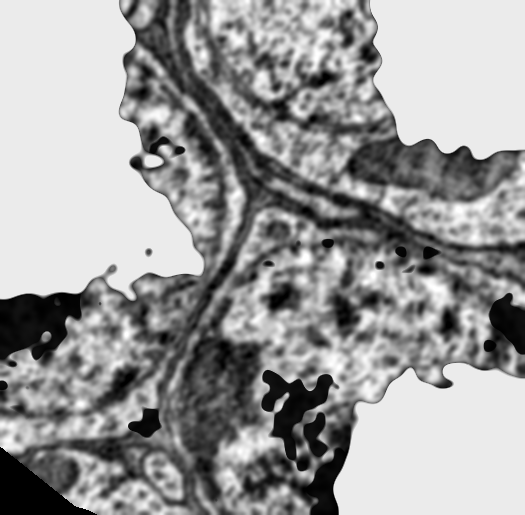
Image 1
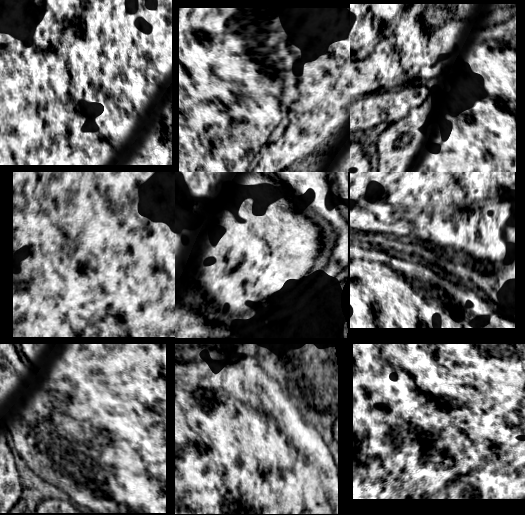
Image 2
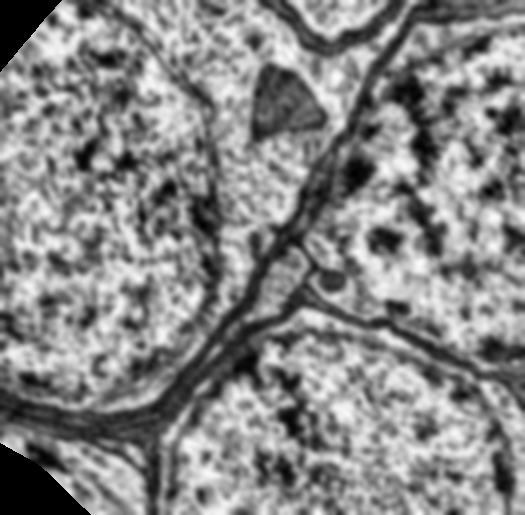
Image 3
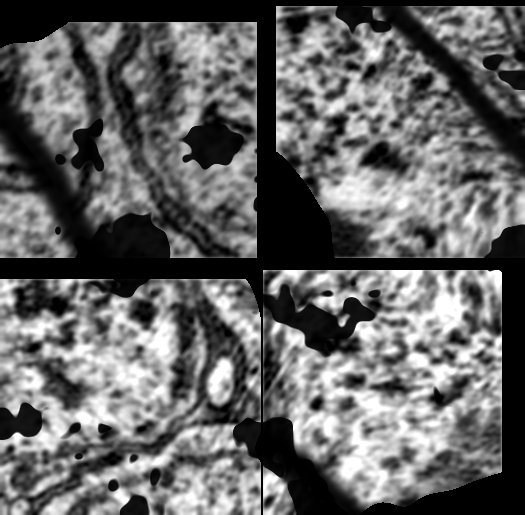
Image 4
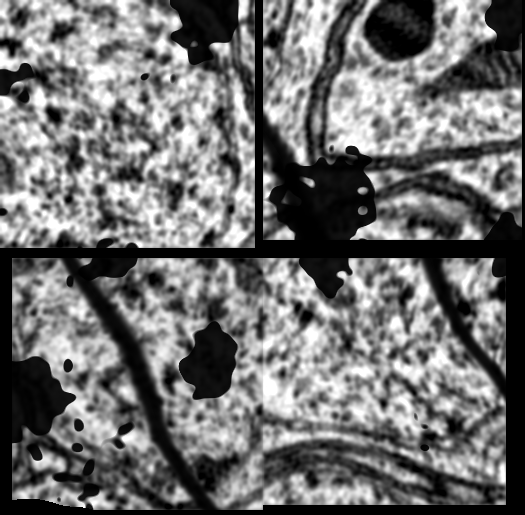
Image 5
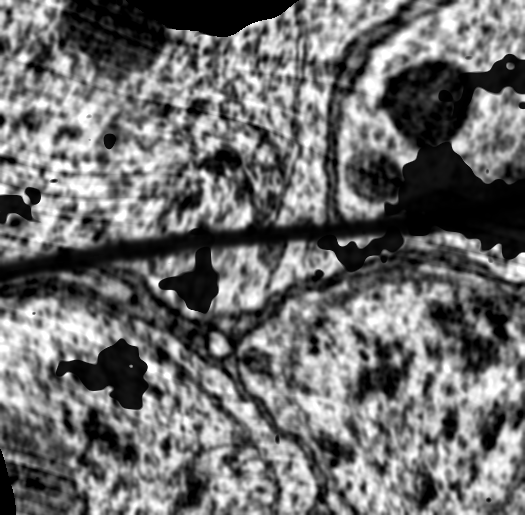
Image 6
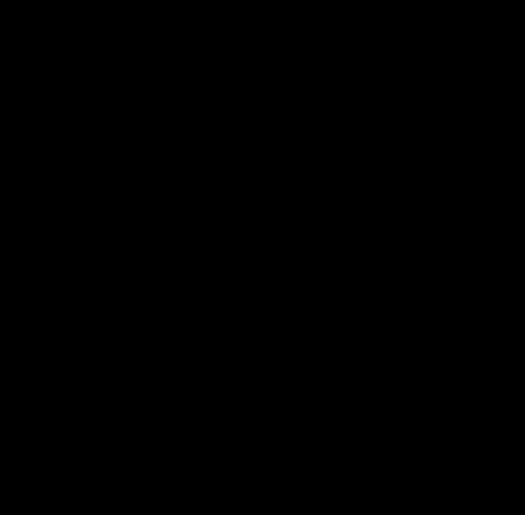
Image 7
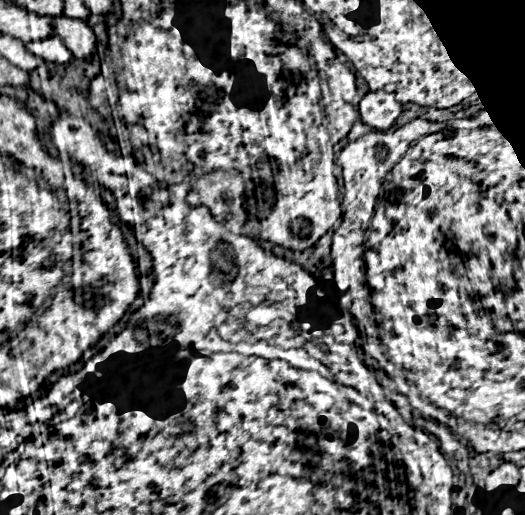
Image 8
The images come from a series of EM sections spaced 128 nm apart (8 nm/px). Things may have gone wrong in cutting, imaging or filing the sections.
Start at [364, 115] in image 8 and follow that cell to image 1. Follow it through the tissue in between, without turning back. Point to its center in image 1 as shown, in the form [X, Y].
[160, 470]

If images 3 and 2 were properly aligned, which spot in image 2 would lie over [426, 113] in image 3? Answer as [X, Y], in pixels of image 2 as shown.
[185, 435]

